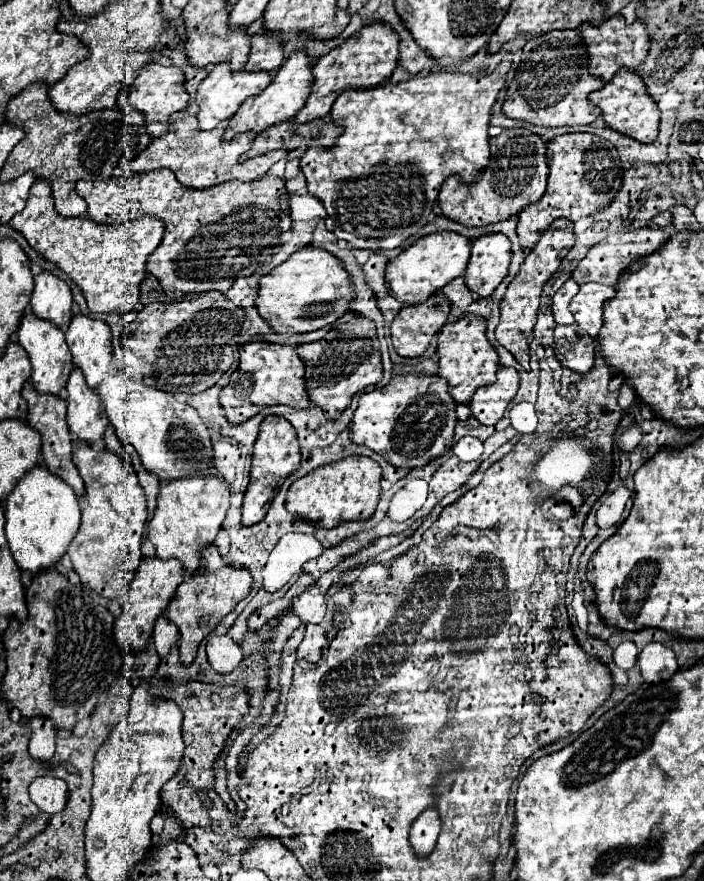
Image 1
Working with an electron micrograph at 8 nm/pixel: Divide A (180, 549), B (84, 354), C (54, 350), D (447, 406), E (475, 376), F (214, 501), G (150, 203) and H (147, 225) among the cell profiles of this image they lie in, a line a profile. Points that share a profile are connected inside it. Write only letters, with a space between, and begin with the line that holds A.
A F
B
C
D
E
G
H

